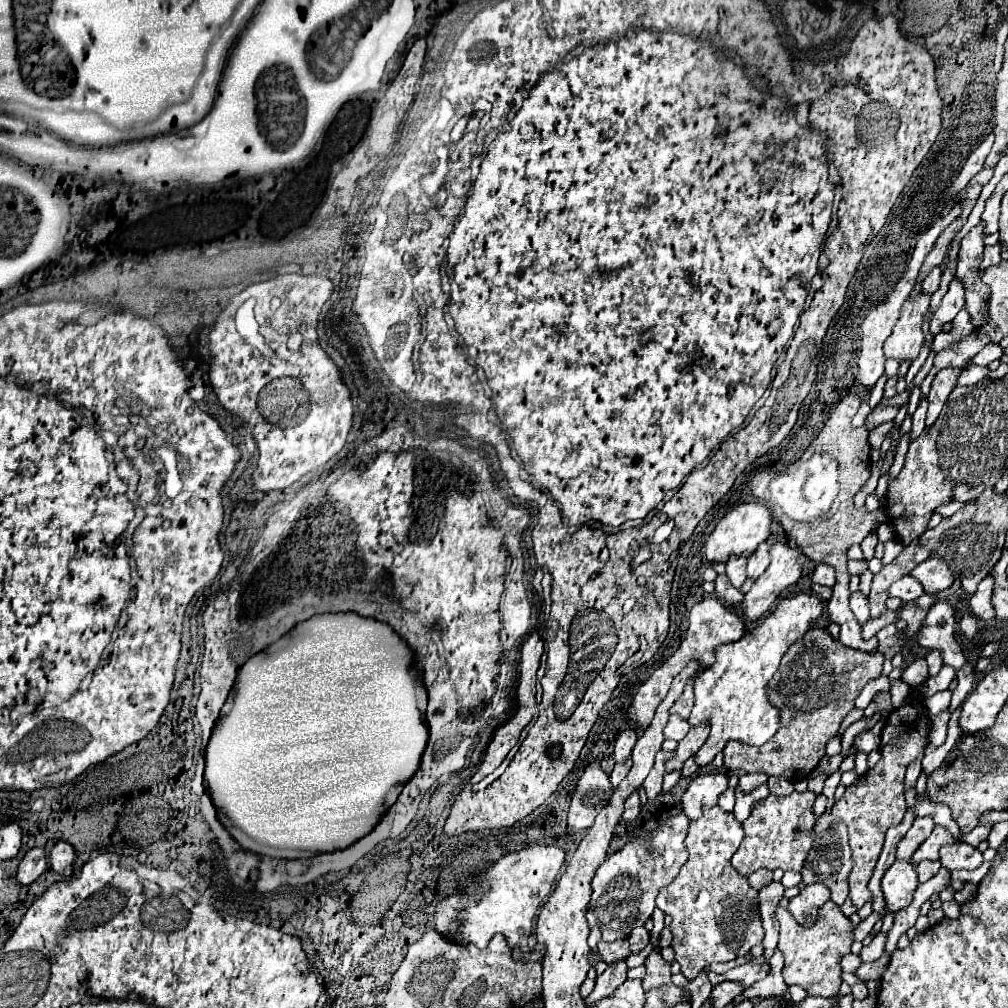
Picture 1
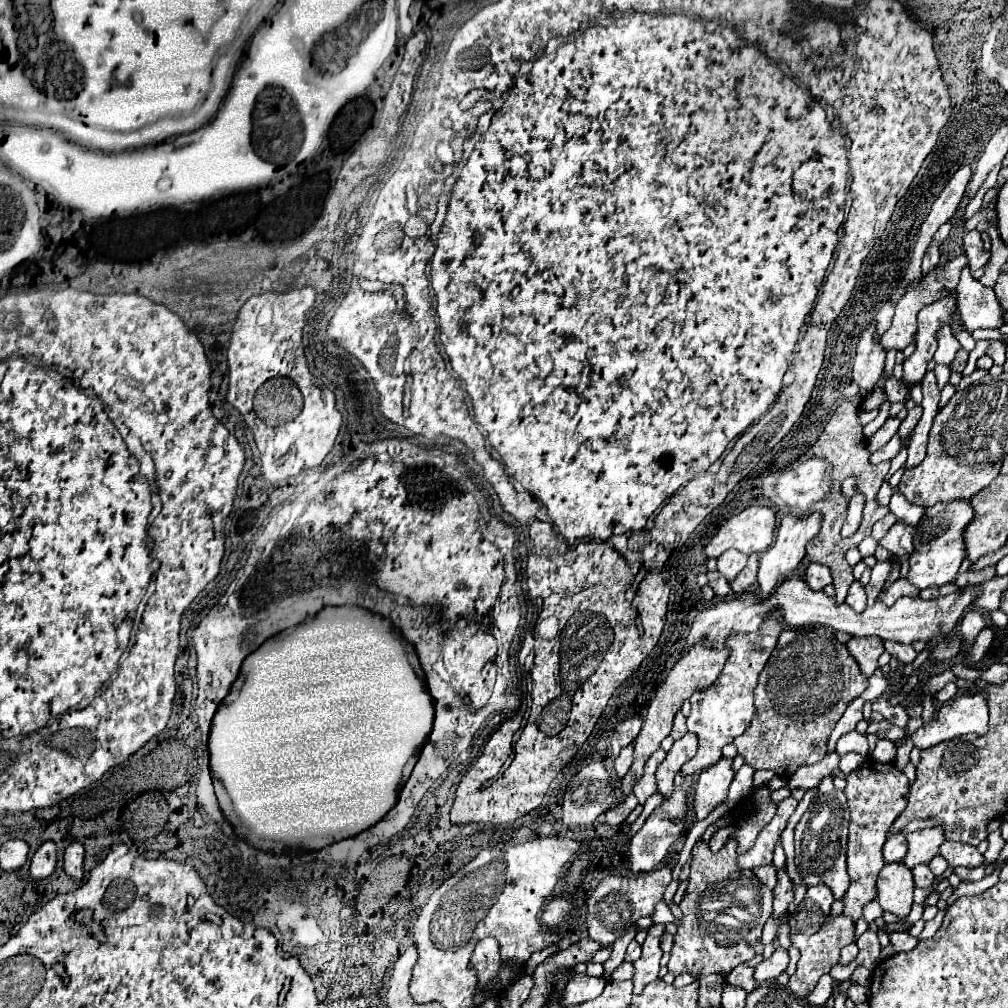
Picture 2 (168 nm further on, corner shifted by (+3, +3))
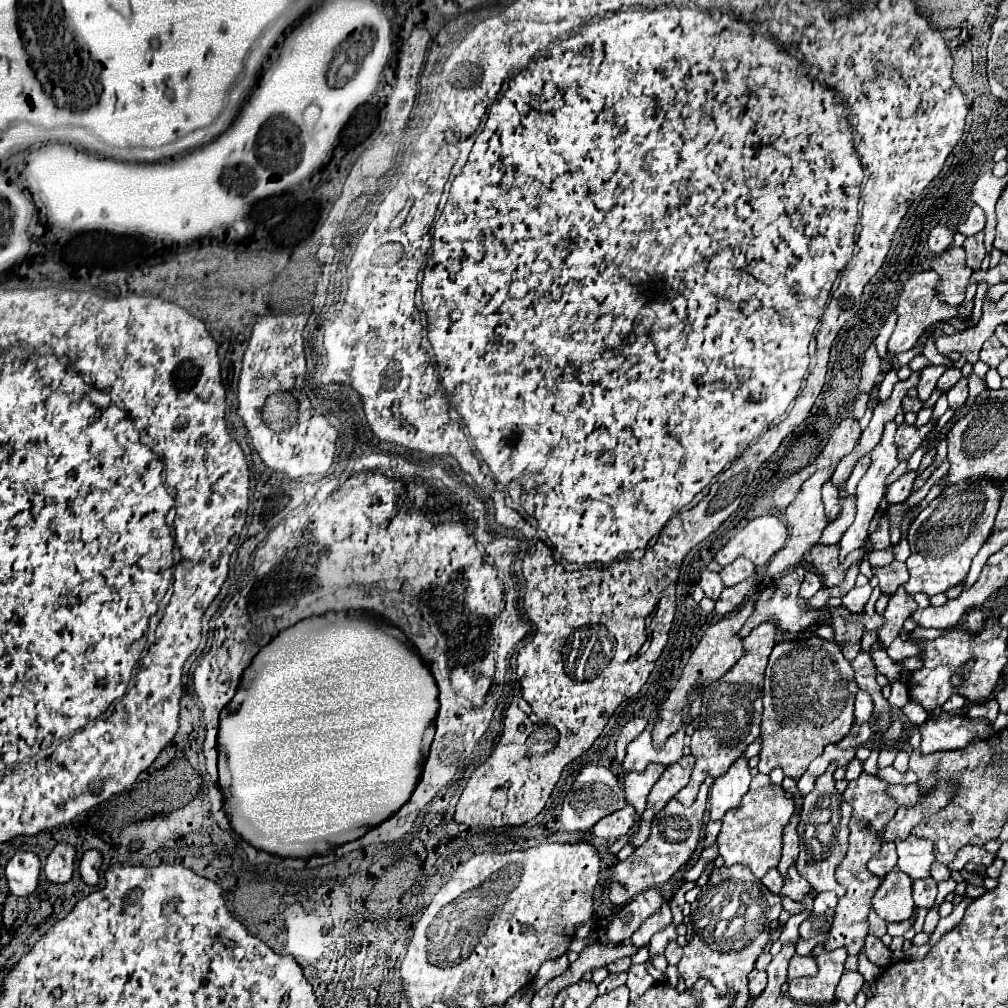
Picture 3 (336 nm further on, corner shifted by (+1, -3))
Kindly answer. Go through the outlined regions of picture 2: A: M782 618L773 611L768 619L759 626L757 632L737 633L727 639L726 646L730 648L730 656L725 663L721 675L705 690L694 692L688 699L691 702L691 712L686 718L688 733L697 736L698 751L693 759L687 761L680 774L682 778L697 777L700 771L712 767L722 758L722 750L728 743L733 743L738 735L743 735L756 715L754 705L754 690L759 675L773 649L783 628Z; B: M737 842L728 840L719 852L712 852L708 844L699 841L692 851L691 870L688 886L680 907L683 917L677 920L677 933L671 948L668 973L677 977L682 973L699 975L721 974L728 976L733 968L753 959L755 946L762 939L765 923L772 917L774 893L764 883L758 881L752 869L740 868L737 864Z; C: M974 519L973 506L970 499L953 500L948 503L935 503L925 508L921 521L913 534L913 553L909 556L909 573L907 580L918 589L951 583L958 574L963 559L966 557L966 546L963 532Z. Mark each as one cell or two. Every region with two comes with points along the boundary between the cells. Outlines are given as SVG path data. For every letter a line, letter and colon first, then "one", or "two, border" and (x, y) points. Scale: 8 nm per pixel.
A: one
B: one
C: one

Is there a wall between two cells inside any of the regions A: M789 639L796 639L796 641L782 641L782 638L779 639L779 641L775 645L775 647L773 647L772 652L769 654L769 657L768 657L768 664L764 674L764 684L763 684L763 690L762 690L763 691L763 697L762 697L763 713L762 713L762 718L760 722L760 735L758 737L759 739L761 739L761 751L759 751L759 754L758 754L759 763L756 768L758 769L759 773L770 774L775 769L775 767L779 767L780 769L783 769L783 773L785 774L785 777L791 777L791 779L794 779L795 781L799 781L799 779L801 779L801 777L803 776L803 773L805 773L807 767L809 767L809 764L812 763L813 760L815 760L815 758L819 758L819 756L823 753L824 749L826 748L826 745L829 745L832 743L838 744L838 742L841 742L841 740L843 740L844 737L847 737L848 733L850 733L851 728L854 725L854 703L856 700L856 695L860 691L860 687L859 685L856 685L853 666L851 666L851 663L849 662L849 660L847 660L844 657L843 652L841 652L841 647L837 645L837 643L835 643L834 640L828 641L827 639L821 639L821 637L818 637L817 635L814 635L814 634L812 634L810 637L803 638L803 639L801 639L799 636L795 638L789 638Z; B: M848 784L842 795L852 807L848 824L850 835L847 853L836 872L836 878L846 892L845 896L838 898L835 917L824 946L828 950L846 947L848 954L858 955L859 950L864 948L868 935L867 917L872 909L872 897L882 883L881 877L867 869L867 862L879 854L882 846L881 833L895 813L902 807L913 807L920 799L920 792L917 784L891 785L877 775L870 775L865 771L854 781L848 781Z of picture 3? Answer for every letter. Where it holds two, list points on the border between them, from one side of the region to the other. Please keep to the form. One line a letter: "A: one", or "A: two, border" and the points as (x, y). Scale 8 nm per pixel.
A: one
B: one

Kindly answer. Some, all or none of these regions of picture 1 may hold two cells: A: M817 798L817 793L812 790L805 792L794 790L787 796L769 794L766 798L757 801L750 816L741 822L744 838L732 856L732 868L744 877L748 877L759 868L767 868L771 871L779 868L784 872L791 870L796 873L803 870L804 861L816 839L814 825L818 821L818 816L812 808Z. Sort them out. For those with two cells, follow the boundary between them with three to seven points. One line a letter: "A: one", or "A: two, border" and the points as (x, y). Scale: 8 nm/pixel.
A: one

